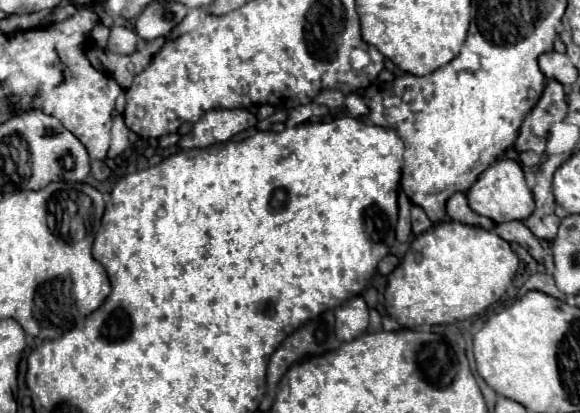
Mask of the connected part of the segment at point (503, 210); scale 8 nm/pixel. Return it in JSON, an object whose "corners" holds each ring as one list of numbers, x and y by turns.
{"corners":[[498,160,490,168,486,168,478,176,474,186,468,190,468,204,476,214,486,216,494,222,510,222,510,220,524,220,532,214,534,196,532,190,526,186,522,166,514,160]]}

